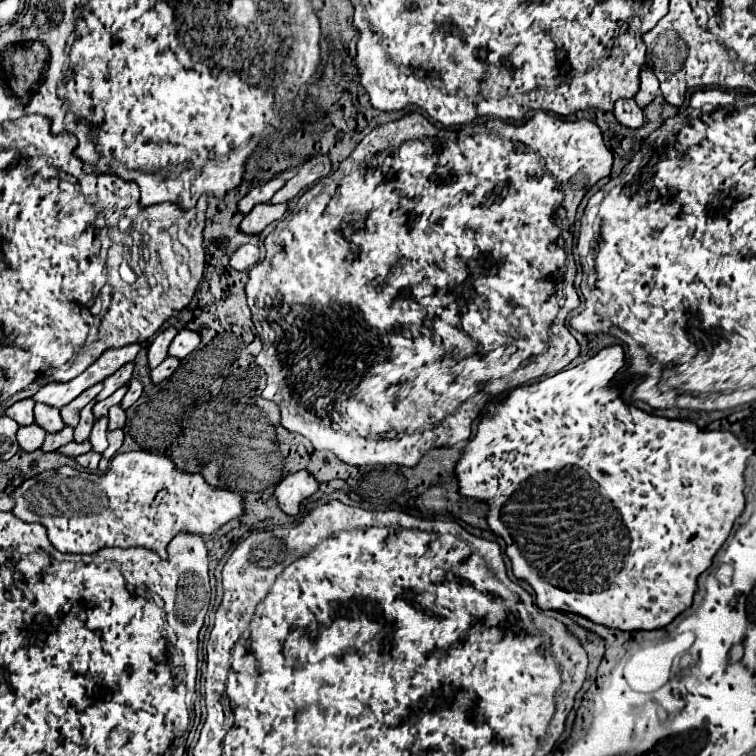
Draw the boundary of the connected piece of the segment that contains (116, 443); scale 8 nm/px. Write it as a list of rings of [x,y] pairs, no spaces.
[[[121,429],[111,431],[111,433],[107,435],[107,441],[109,441],[109,447],[103,451],[101,463],[99,463],[99,469],[101,469],[101,471],[107,467],[107,463],[111,461],[111,457],[113,457],[113,455],[119,451],[119,447],[123,445],[123,431],[121,431]]]

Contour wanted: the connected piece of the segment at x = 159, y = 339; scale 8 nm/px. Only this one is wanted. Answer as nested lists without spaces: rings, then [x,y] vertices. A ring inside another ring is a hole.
[[[167,327],[163,333],[159,333],[153,343],[149,345],[147,349],[147,359],[149,359],[149,369],[155,369],[165,357],[167,357],[167,349],[169,349],[169,343],[173,341],[173,337],[177,335],[177,329],[173,327]]]

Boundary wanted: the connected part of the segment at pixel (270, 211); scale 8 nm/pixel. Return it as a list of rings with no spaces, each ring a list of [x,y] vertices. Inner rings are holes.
[[[261,203],[261,205],[253,207],[253,211],[249,215],[243,217],[239,231],[245,235],[259,235],[267,225],[271,225],[273,221],[279,221],[285,211],[287,211],[287,203],[281,203],[281,205]]]

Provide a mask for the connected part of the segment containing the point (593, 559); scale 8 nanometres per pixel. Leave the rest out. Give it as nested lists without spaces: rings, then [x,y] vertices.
[[[609,345],[581,365],[563,369],[557,375],[547,377],[539,383],[521,385],[509,391],[503,399],[491,401],[487,405],[487,413],[481,417],[477,425],[475,437],[471,439],[471,443],[467,443],[463,455],[455,463],[455,477],[457,477],[461,497],[485,501],[489,505],[487,525],[491,533],[495,533],[505,541],[505,555],[511,561],[513,575],[519,581],[531,585],[535,593],[535,605],[539,609],[575,613],[607,629],[653,631],[653,629],[667,627],[679,613],[691,607],[693,595],[697,593],[699,575],[711,567],[713,555],[723,545],[725,537],[731,533],[735,519],[743,513],[745,509],[743,473],[747,467],[747,449],[739,443],[739,439],[731,431],[701,431],[689,419],[657,417],[633,405],[627,405],[621,399],[619,388],[622,388],[628,379],[615,381],[615,375],[623,365],[625,365],[625,353],[621,345]]]

